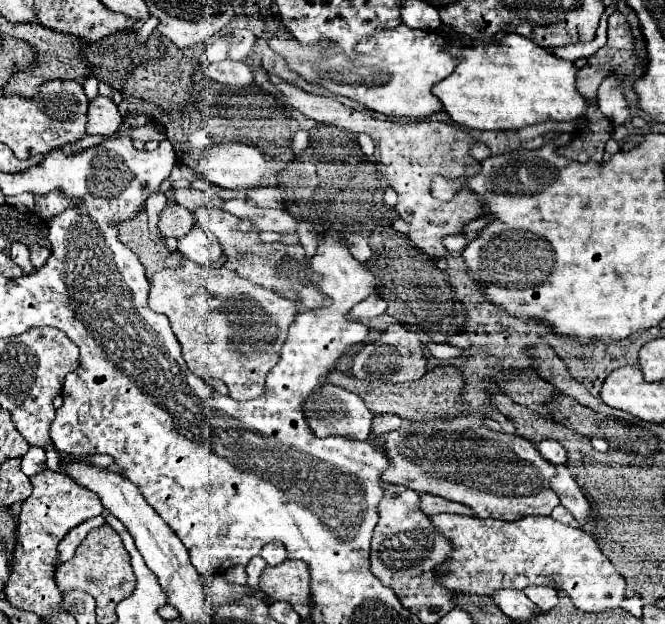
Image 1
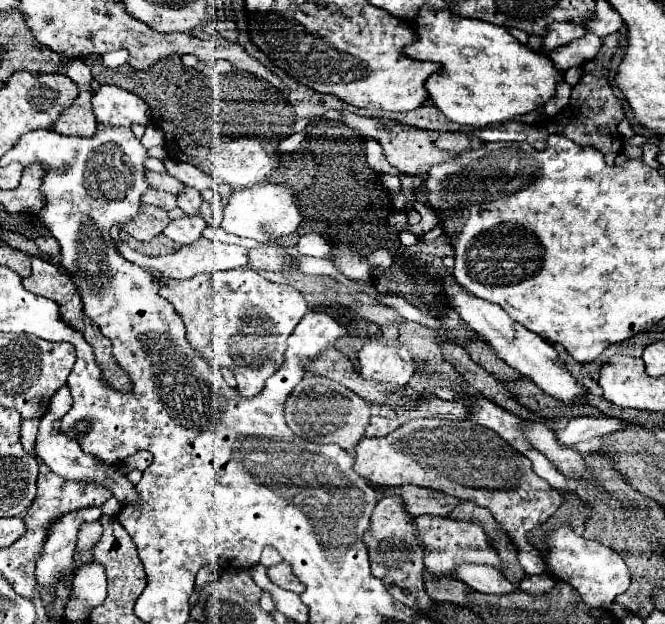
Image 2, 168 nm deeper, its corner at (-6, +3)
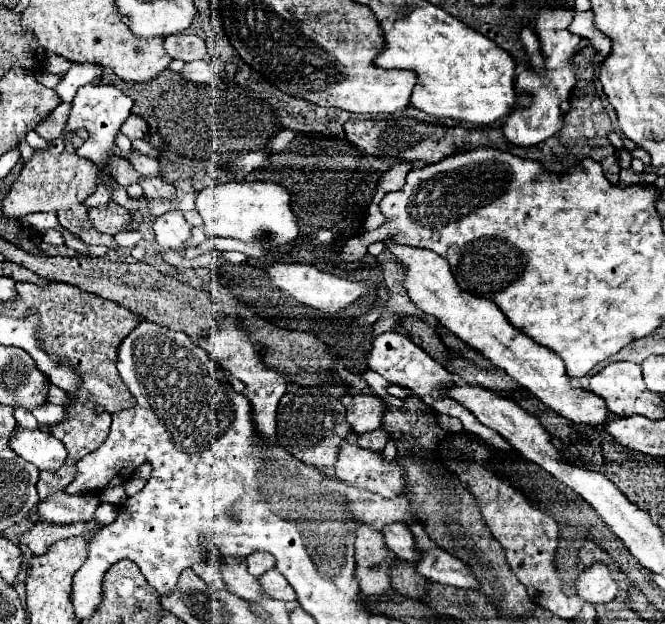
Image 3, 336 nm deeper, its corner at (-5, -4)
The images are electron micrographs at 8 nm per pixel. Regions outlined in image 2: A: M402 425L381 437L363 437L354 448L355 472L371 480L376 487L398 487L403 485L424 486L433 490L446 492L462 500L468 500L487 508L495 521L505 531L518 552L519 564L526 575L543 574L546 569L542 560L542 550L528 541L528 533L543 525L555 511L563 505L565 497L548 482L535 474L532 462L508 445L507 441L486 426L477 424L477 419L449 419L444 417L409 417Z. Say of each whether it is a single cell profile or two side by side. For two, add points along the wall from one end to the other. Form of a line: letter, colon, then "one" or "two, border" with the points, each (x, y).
A: one

